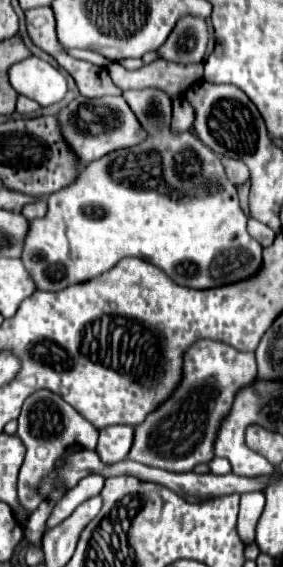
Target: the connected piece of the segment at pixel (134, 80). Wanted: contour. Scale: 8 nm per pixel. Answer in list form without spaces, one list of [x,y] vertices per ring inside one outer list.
[[[155,60],[135,72],[125,70],[121,64],[109,64],[107,66],[111,80],[121,88],[121,90],[131,90],[131,88],[159,88],[167,92],[171,98],[179,96],[185,92],[193,82],[203,78],[203,62],[199,64],[175,64],[169,60]]]

